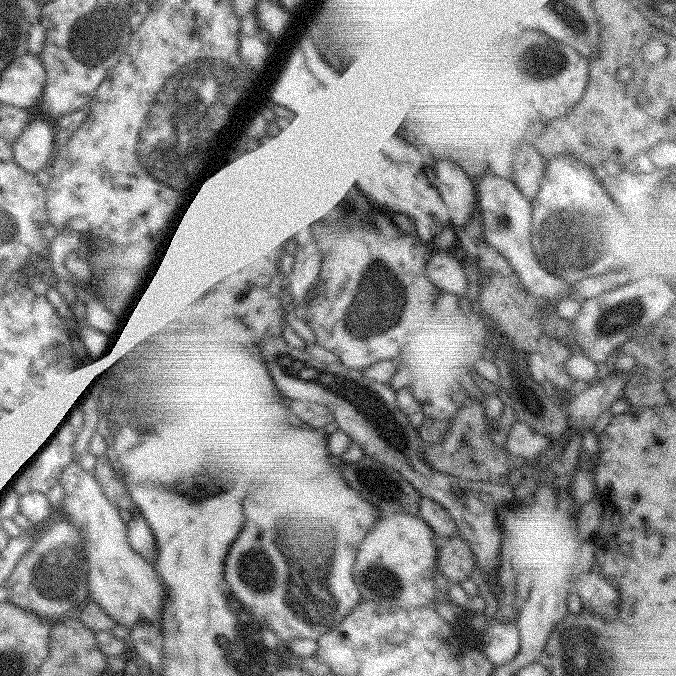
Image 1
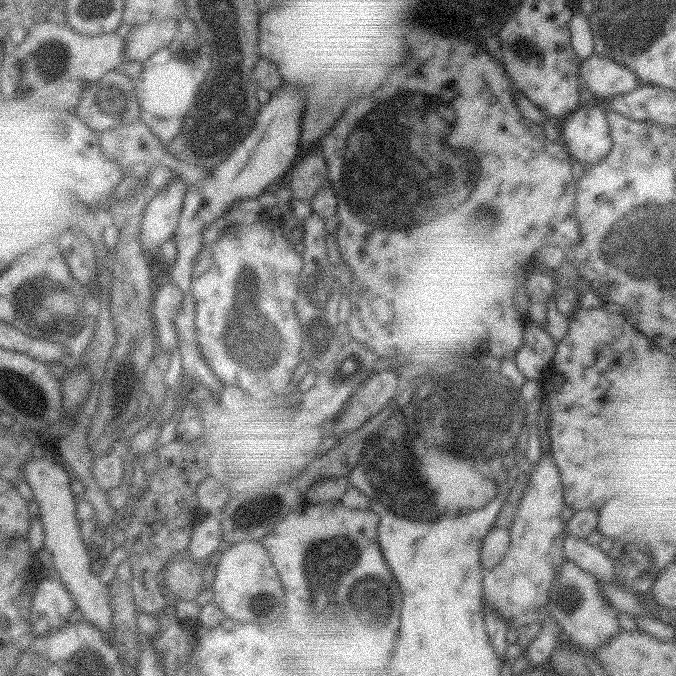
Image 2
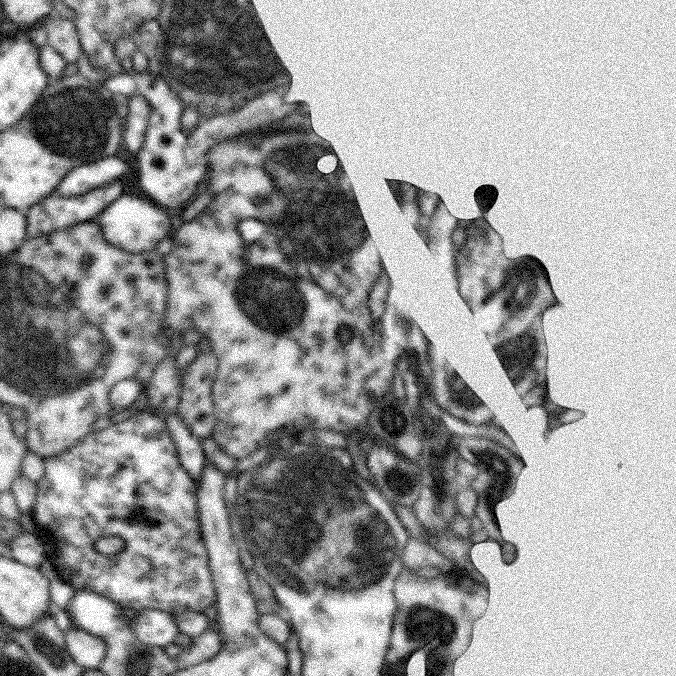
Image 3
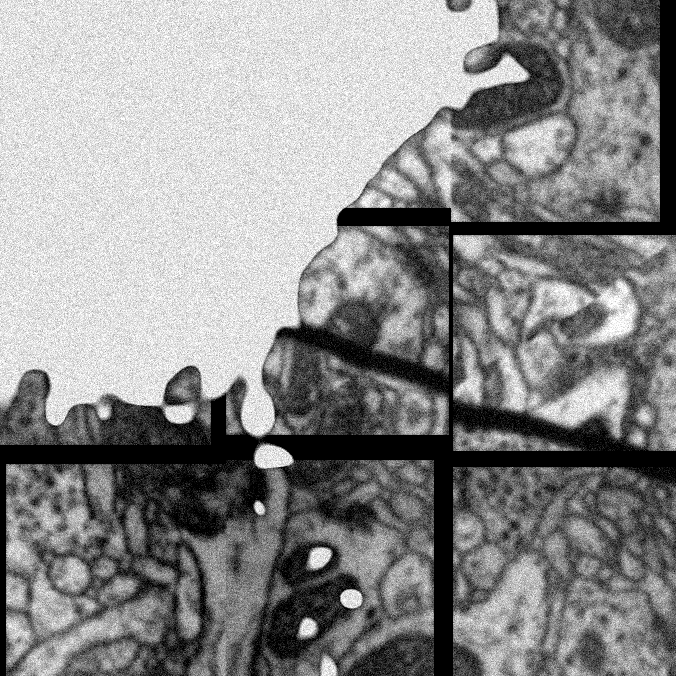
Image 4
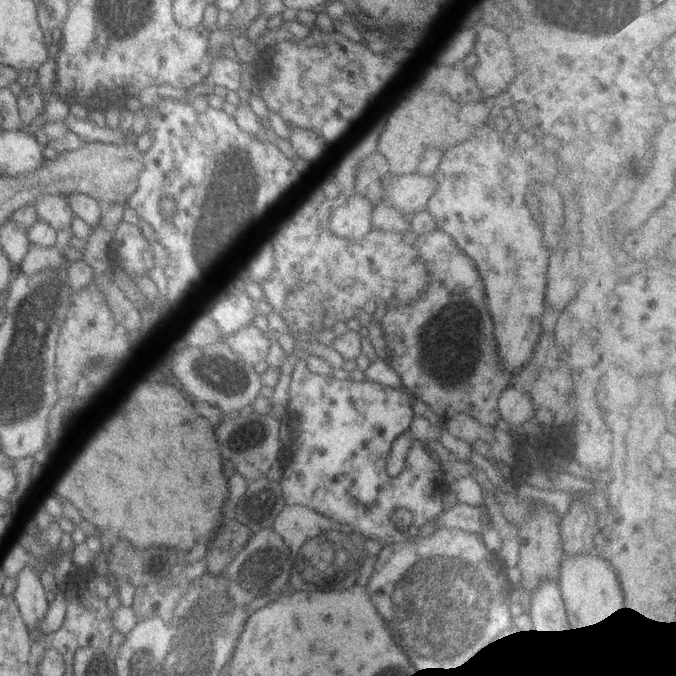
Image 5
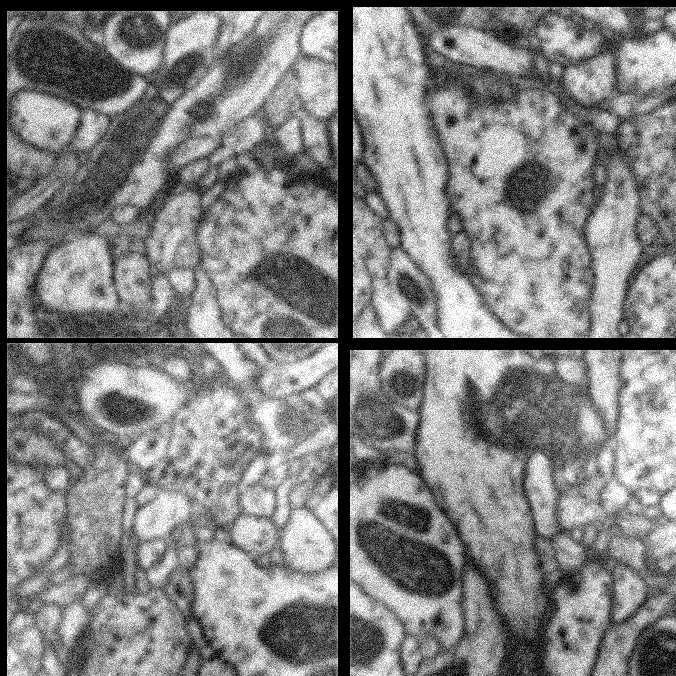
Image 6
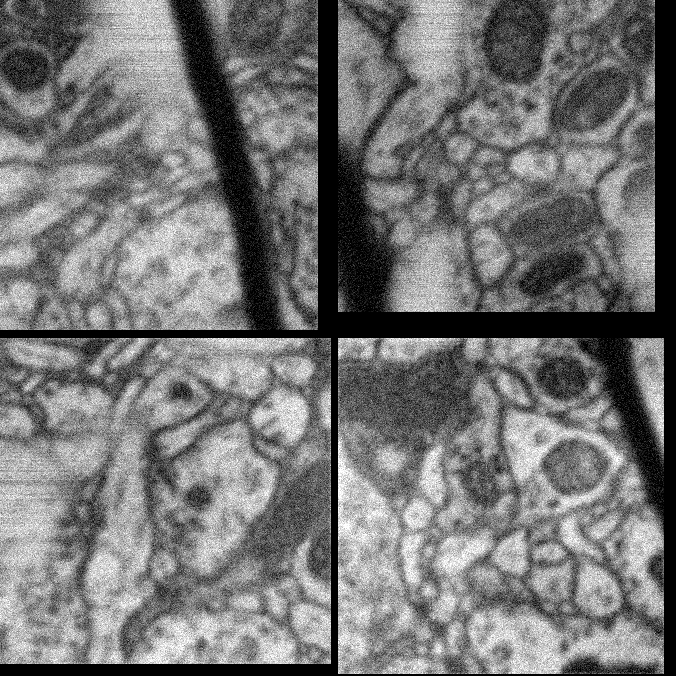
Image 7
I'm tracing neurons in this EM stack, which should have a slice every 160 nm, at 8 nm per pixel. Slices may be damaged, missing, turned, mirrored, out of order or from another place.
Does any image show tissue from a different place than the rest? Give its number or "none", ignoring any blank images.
5

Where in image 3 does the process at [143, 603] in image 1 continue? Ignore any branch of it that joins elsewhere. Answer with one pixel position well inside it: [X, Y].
[250, 666]

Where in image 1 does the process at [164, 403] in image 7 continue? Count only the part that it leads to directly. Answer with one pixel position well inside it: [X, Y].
[33, 148]

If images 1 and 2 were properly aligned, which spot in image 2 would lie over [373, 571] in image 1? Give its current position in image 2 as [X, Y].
[273, 595]

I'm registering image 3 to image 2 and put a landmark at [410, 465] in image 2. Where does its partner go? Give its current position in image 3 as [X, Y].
[355, 542]

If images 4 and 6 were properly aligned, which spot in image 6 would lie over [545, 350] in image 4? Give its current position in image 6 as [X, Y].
[128, 313]

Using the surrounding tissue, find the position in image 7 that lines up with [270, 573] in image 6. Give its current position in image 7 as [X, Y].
[553, 623]

